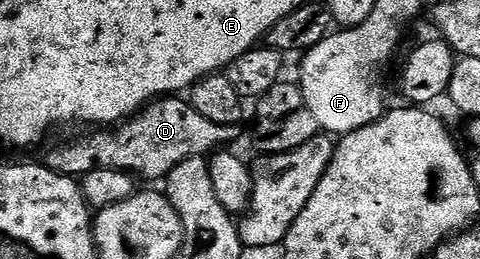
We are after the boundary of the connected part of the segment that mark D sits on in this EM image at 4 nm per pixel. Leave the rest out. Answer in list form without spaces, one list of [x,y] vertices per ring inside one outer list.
[[[161,97],[141,107],[132,118],[113,126],[107,133],[96,133],[88,147],[68,147],[65,151],[56,151],[46,159],[46,163],[53,171],[62,171],[73,177],[83,176],[84,172],[101,166],[128,171],[141,180],[164,181],[179,163],[190,156],[208,157],[217,149],[232,145],[228,143],[235,141],[236,133],[236,127],[214,125],[214,121],[202,117],[202,113],[198,113],[187,98]]]

